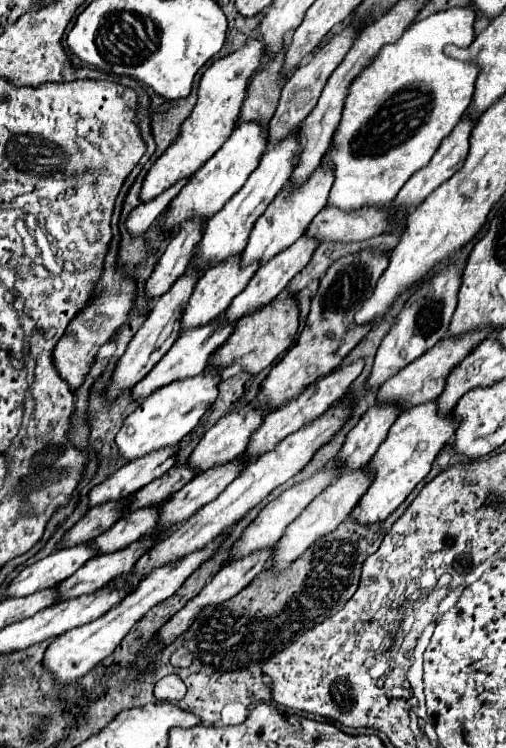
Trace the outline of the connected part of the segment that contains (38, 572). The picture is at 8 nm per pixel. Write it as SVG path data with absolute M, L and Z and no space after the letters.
M86 543L76 545L76 547L58 549L52 555L40 559L34 565L28 565L24 571L20 571L20 575L14 577L12 583L6 587L6 597L32 595L34 591L54 587L62 579L76 573L94 555L96 555L94 549Z

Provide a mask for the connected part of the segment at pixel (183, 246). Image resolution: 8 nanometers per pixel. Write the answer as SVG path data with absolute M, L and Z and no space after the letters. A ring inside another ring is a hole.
M188 221L182 225L182 229L174 235L174 239L170 239L166 251L158 259L154 273L144 283L146 297L152 299L162 297L174 285L174 281L186 273L194 245L198 243L200 237L202 237L202 227L198 221Z

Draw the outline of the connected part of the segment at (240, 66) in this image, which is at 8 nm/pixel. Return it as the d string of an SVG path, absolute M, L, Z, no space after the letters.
M250 39L240 51L214 61L206 73L200 79L198 85L198 101L192 109L192 113L186 117L186 121L180 127L180 135L170 143L170 147L154 161L150 171L144 177L142 189L140 189L140 201L148 203L162 195L166 189L170 189L176 181L188 177L194 173L222 143L230 137L230 131L234 131L236 117L240 113L240 105L246 97L246 87L254 75L254 69L260 65L262 57L262 43Z

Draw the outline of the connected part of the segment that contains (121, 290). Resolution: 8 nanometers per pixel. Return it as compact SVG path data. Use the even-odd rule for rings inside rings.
M112 243L106 253L104 273L98 279L98 283L94 283L90 303L86 303L84 311L78 311L78 315L68 323L66 335L62 335L62 339L56 343L52 351L52 361L56 365L56 371L60 373L62 379L68 381L70 389L76 389L84 381L84 375L92 365L98 347L104 345L116 333L116 329L126 321L126 315L134 301L134 281L122 277L120 271L116 269L116 245L118 243Z

